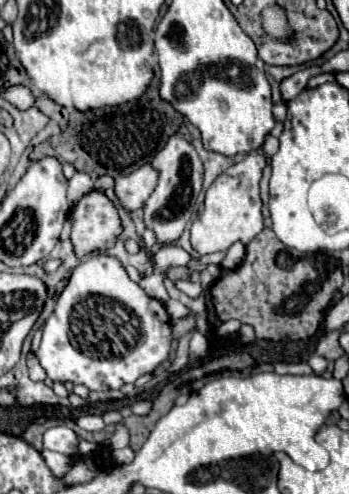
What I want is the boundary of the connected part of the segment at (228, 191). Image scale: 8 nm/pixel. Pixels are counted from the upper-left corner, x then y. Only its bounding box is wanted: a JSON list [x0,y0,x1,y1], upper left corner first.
[191,152,265,254]

